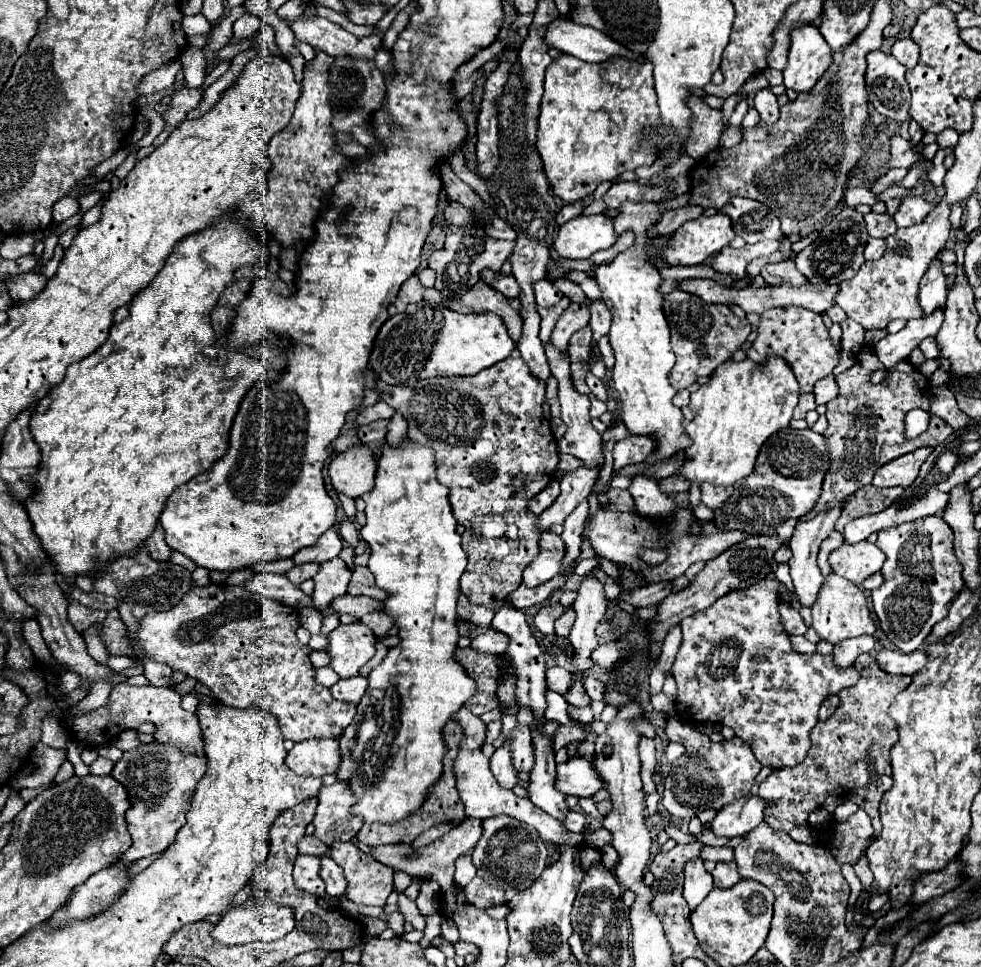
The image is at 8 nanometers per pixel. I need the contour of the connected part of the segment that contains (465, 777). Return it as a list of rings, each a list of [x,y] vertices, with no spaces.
[[[462,707],[458,713],[452,715],[452,719],[456,723],[460,723],[460,727],[464,731],[460,751],[454,759],[454,775],[456,775],[456,789],[458,789],[458,795],[464,803],[466,817],[488,819],[488,817],[496,817],[496,815],[508,815],[516,821],[532,825],[540,833],[540,839],[544,843],[558,845],[558,843],[562,843],[562,839],[570,839],[570,843],[574,843],[574,847],[578,847],[578,843],[584,841],[584,835],[574,835],[562,823],[554,823],[554,819],[550,819],[550,815],[546,815],[542,809],[534,807],[526,797],[516,797],[510,789],[500,787],[500,783],[496,781],[492,771],[490,771],[489,759],[481,751],[484,737],[486,737],[486,723],[480,717],[472,715],[466,707]]]

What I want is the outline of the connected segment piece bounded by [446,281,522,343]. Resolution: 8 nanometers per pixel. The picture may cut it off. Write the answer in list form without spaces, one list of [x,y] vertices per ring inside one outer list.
[[[478,281],[476,287],[472,287],[468,293],[464,293],[458,301],[446,303],[446,305],[458,313],[496,313],[504,321],[508,335],[514,343],[518,343],[518,339],[522,335],[520,313],[510,307],[510,303],[504,295],[498,295],[498,291],[494,291],[492,287],[486,287],[486,283],[482,283],[482,281]]]

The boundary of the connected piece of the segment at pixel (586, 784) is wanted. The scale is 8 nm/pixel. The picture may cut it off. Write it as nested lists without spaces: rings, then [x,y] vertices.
[[[574,757],[558,765],[558,789],[564,795],[594,797],[602,791],[602,781],[598,779],[590,761]]]

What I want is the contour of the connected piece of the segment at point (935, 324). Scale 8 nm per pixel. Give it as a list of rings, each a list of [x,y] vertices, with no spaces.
[[[934,311],[934,315],[924,319],[910,319],[906,327],[894,335],[886,335],[882,341],[874,345],[874,353],[886,369],[896,367],[902,359],[906,359],[912,349],[920,345],[922,339],[932,337],[940,331],[944,319],[944,311]]]

